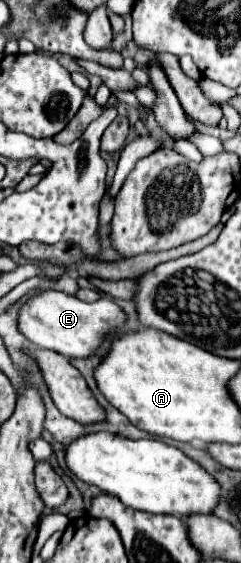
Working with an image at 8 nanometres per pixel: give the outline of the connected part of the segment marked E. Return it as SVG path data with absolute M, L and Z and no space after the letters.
M48 289L48 291L40 291L32 295L22 305L18 327L38 349L52 349L66 357L70 355L70 357L84 359L84 357L94 355L104 345L104 341L112 333L112 327L120 327L126 321L128 321L128 315L112 299L100 299L96 303L86 303L62 291Z

